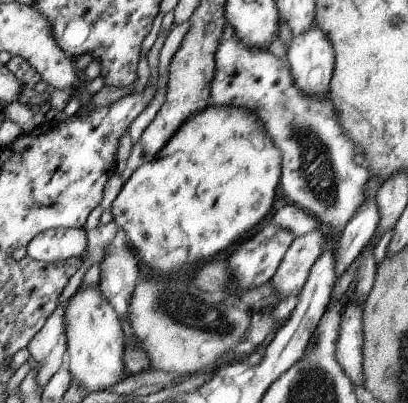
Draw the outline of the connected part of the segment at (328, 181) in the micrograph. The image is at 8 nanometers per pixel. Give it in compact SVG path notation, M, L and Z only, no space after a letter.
M229 28L223 31L215 59L217 71L210 86L210 106L233 106L254 112L254 115L265 124L265 129L275 145L281 149L281 189L287 195L287 199L296 207L310 212L319 221L321 228L336 238L361 210L370 173L365 165L359 166L355 163L358 152L356 144L344 131L328 91L327 98L308 96L294 81L288 61L275 57L268 49L244 45Z

